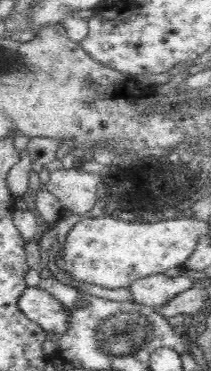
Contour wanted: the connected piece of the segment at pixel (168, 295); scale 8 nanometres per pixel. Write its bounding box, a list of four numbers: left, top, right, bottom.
[129,273,193,308]

